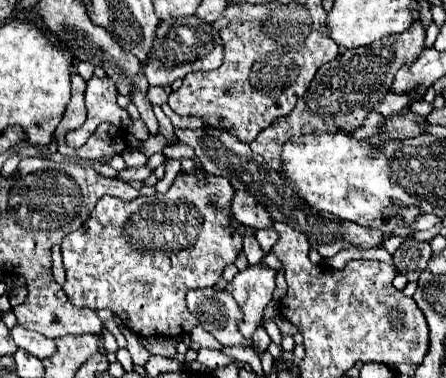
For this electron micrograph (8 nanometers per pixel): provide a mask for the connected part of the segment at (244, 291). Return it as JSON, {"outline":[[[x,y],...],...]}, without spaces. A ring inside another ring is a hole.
{"outline":[[[262,264],[248,266],[246,270],[238,272],[232,282],[226,284],[226,292],[234,296],[242,310],[242,322],[238,324],[240,334],[244,334],[246,340],[252,338],[254,330],[262,322],[262,314],[272,300],[272,290],[274,290],[274,274],[276,270],[266,268]]]}

